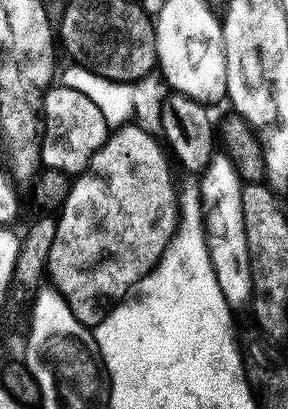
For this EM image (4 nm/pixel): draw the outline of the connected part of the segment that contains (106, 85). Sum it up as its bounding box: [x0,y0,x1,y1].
[59,63,166,131]

